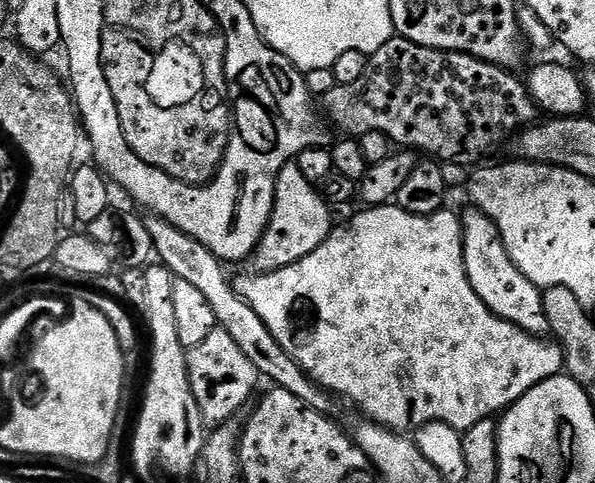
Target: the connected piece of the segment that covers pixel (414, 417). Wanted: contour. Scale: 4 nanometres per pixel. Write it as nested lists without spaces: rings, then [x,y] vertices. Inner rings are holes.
[[[394,203],[364,208],[348,225],[336,224],[330,235],[305,259],[293,263],[289,267],[281,267],[272,273],[260,273],[251,277],[235,277],[233,286],[237,295],[261,315],[261,323],[269,327],[273,339],[281,343],[281,347],[307,372],[308,377],[320,389],[336,398],[344,397],[347,401],[359,405],[368,422],[383,426],[398,434],[410,434],[421,428],[425,423],[440,421],[449,427],[460,431],[469,431],[477,423],[494,418],[511,408],[515,402],[521,400],[533,387],[537,387],[545,379],[558,377],[564,372],[563,353],[559,345],[543,337],[533,337],[530,333],[521,331],[513,323],[502,321],[500,317],[488,309],[486,303],[473,291],[465,271],[463,258],[463,222],[460,214],[450,213],[450,208],[444,207],[433,215],[409,215],[409,211],[399,208]],[[300,301],[303,309],[295,313],[295,304]]]

